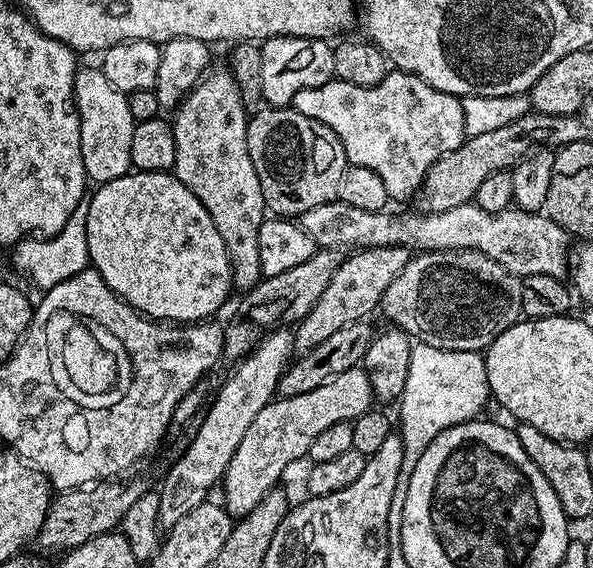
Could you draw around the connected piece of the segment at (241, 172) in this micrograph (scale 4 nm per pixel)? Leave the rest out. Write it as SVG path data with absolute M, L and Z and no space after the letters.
M212 69L203 75L202 80L191 90L178 106L174 107L173 136L177 144L177 160L173 171L175 177L189 188L201 200L205 212L213 220L217 232L221 232L221 240L225 240L225 252L231 261L231 284L236 291L251 290L263 278L261 268L261 247L257 244L257 236L261 232L261 224L268 213L265 196L261 192L261 180L257 180L257 168L253 168L253 160L249 156L247 143L248 107L244 106L237 84L233 80L230 69Z

